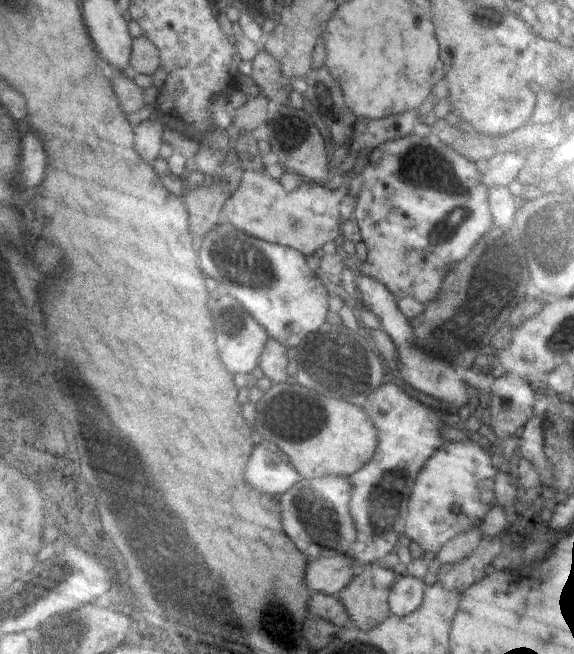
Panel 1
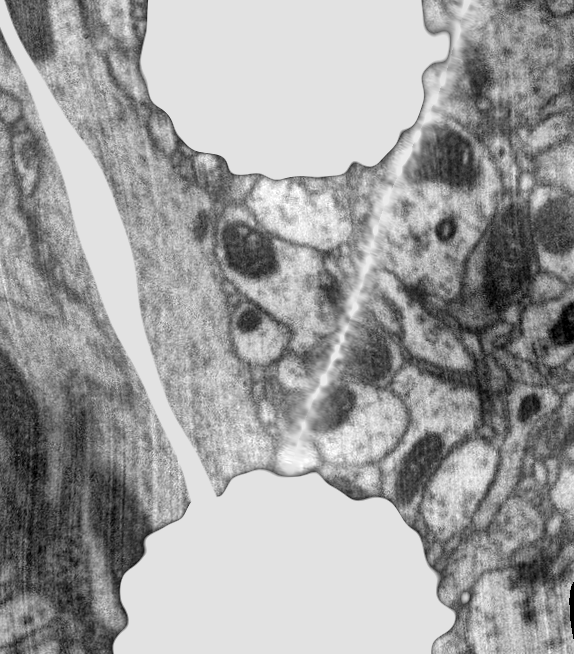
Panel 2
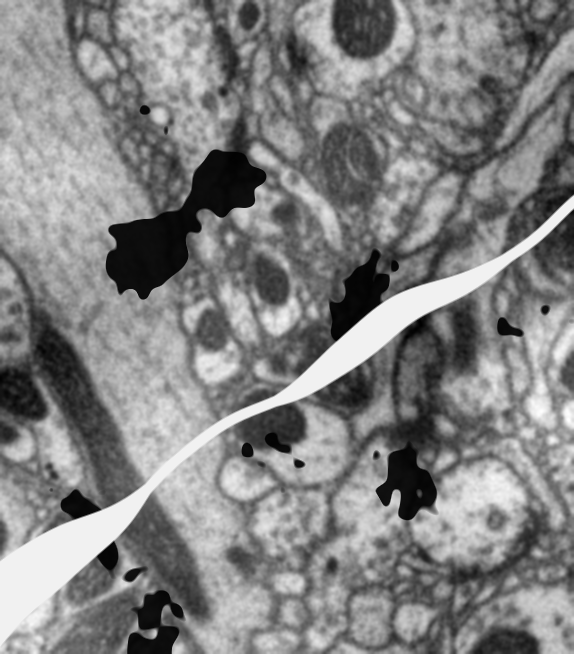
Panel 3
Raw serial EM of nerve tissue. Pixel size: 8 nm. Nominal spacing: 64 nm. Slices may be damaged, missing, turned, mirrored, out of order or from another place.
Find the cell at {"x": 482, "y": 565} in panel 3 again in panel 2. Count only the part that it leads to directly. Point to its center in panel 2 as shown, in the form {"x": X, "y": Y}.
{"x": 451, "y": 498}

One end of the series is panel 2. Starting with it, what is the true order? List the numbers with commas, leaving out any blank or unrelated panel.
2, 1, 3

